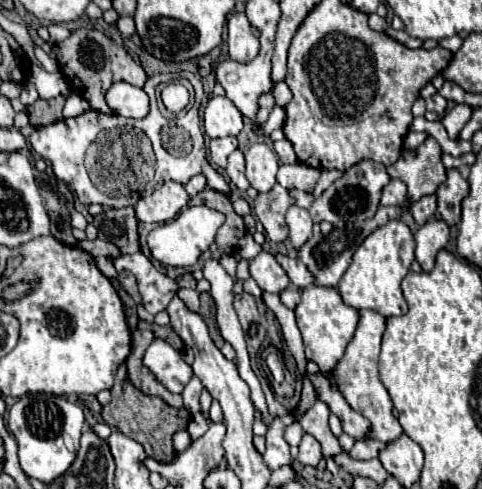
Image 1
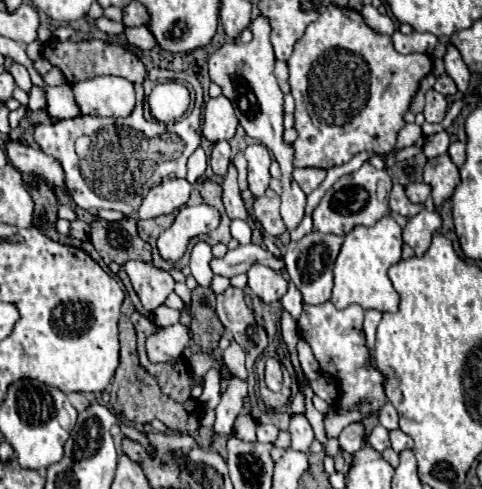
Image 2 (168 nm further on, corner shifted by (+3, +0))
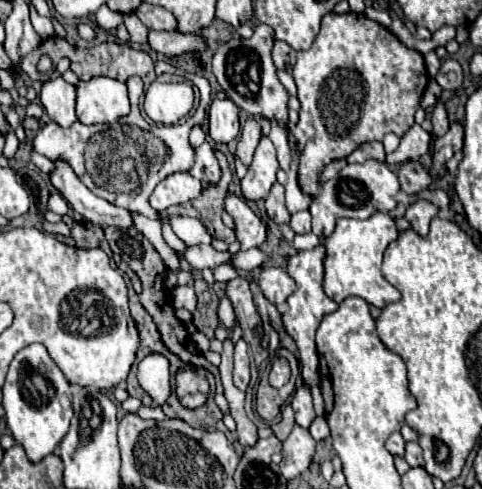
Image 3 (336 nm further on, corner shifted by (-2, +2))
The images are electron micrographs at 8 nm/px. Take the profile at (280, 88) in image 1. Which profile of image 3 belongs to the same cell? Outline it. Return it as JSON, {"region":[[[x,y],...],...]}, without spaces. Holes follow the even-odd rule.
{"region":[[[275,39],[271,55],[273,55],[273,63],[275,63],[277,69],[283,69],[283,71],[291,71],[293,69],[297,53],[295,53],[295,49],[291,45],[285,45],[285,41],[277,41]]]}

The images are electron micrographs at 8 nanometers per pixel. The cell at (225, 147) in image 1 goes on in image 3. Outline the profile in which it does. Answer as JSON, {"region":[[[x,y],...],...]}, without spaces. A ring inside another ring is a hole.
{"region":[[[203,143],[201,147],[197,147],[195,151],[195,165],[191,167],[189,171],[195,179],[199,181],[205,181],[209,185],[215,185],[221,177],[221,169],[219,169],[219,163],[213,155],[213,149],[209,143]]]}

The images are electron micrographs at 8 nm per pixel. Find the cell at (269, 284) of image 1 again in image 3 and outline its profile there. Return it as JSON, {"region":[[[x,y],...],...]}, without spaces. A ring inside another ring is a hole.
{"region":[[[263,267],[259,275],[259,287],[273,305],[279,305],[293,293],[295,281],[289,277],[287,271],[279,267]]]}

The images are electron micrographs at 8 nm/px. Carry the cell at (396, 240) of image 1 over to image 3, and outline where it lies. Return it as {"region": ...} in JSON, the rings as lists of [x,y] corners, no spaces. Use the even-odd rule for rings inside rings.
{"region":[[[373,213],[373,217],[367,217],[363,221],[361,219],[337,221],[335,231],[321,241],[325,245],[323,291],[337,303],[341,303],[351,295],[357,295],[379,309],[399,301],[401,293],[381,275],[383,251],[393,239],[397,239],[397,227],[389,213]]]}

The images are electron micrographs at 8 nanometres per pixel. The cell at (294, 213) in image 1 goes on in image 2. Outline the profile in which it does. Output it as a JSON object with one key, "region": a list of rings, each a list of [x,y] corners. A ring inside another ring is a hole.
{"region":[[[258,15],[252,25],[250,25],[254,39],[250,41],[250,45],[228,45],[228,47],[220,47],[216,49],[210,59],[210,79],[222,89],[222,93],[232,101],[236,117],[240,121],[240,125],[244,127],[246,135],[264,143],[272,155],[276,157],[280,169],[282,169],[282,221],[286,225],[288,231],[294,231],[302,217],[304,217],[304,207],[306,207],[306,195],[304,191],[296,185],[296,181],[292,179],[292,145],[284,145],[282,141],[282,117],[284,117],[284,95],[276,83],[274,77],[274,51],[272,51],[272,43],[270,43],[270,35],[272,35],[272,25],[268,23],[268,19],[264,19],[264,15]]]}

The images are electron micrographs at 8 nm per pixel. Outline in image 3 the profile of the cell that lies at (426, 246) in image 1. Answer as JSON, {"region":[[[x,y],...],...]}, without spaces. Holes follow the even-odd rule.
{"region":[[[415,201],[407,207],[405,213],[407,221],[411,223],[411,227],[419,233],[419,235],[427,235],[429,233],[429,223],[433,217],[437,217],[437,207],[429,201]]]}

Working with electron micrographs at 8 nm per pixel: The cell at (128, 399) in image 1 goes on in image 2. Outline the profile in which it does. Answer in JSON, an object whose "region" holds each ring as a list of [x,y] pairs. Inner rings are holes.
{"region":[[[126,295],[124,303],[122,303],[122,317],[120,317],[120,365],[116,369],[116,377],[112,381],[112,399],[110,405],[116,413],[122,413],[122,419],[134,423],[134,425],[146,425],[152,419],[160,419],[168,429],[178,431],[178,433],[192,433],[194,429],[198,429],[198,413],[190,413],[186,403],[176,403],[170,397],[166,397],[158,383],[154,381],[152,375],[148,375],[140,363],[138,363],[138,355],[136,355],[136,333],[134,327],[130,323],[130,315],[134,313],[134,305],[130,301],[130,297]],[[188,423],[188,429],[186,429]]]}

